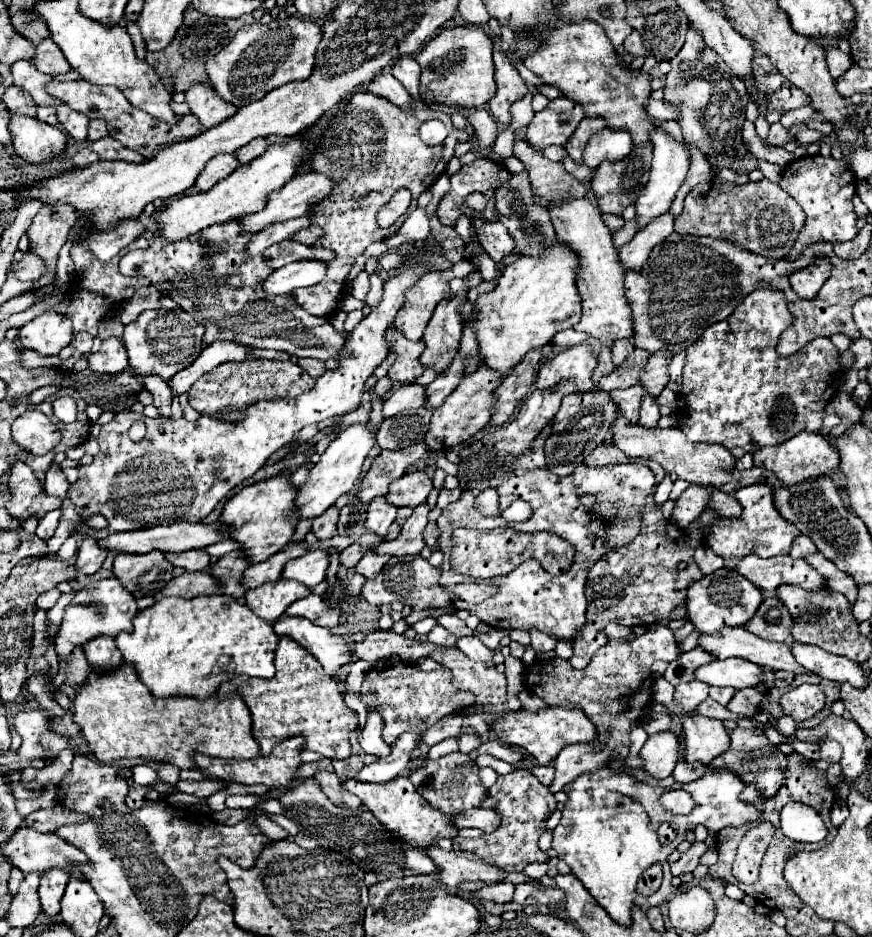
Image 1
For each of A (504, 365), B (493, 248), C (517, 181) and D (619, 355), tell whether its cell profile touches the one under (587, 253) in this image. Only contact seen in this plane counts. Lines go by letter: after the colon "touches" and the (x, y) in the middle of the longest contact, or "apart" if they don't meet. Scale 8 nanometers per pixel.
A: touches (576, 276)
B: apart
C: touches (552, 224)
D: touches (621, 338)

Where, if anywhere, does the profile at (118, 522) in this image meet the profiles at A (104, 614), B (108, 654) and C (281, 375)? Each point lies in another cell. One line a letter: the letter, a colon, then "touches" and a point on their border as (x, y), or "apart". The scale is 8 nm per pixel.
A: apart
B: apart
C: touches (279, 398)

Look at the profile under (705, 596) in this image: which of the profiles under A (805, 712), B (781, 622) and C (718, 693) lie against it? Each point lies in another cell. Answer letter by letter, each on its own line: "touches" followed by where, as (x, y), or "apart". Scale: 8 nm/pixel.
A: apart
B: touches (754, 613)
C: apart

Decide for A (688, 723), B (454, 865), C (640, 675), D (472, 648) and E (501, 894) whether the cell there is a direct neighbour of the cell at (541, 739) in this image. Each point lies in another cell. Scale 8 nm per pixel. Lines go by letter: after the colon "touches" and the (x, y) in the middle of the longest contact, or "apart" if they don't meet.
A: apart
B: apart
C: touches (586, 716)
D: apart
E: apart

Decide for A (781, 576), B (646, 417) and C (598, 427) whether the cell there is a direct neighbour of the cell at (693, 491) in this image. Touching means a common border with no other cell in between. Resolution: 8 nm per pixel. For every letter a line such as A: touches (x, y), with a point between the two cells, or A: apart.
A: apart
B: apart
C: apart

